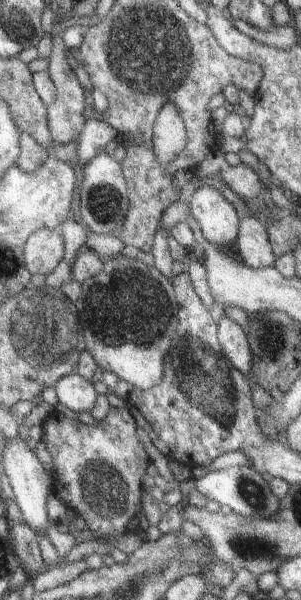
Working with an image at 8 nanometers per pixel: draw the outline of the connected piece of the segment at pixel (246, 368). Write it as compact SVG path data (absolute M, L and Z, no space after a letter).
M225 316L217 323L217 339L232 365L249 380L252 353L245 330L237 322Z

